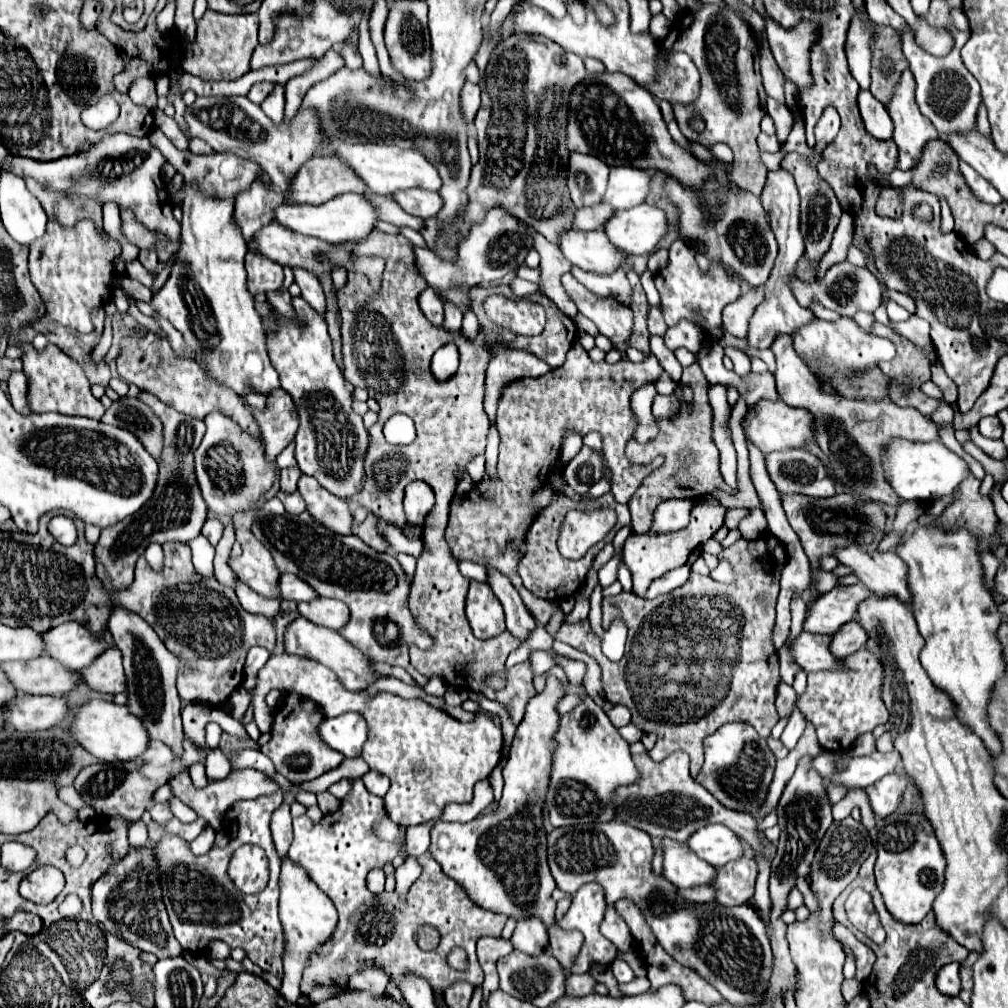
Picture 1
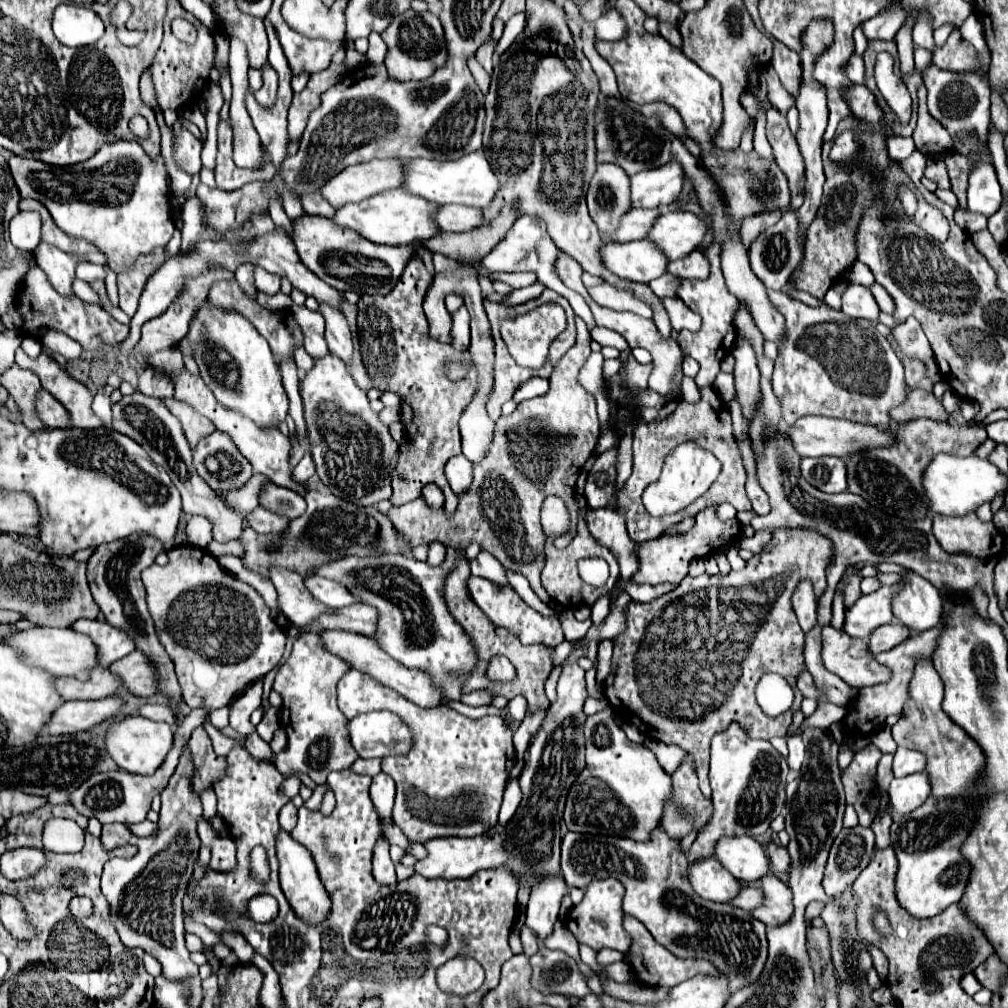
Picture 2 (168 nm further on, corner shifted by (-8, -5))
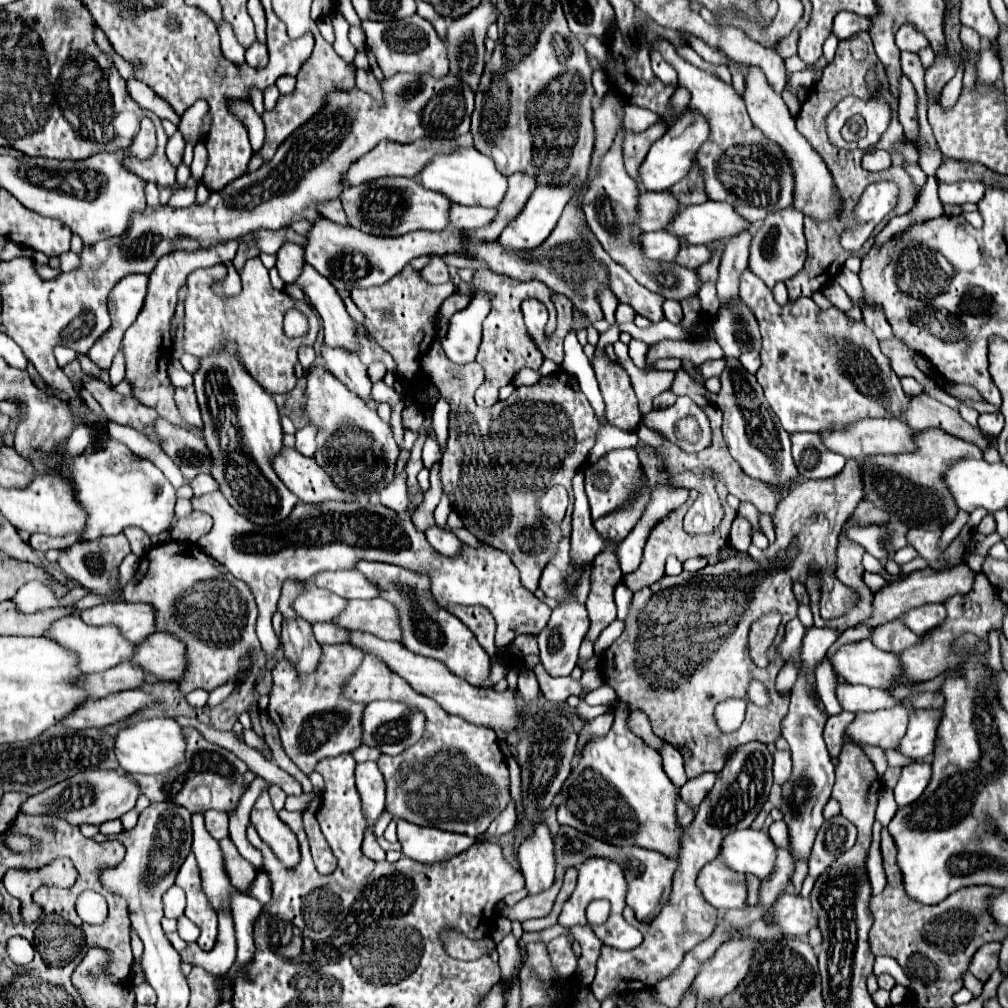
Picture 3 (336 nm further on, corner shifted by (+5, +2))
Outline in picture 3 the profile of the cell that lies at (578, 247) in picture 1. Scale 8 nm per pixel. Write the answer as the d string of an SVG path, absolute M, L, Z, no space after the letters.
M668 231L644 233L640 237L640 245L644 245L644 255L648 255L656 261L674 261L680 251L678 237Z

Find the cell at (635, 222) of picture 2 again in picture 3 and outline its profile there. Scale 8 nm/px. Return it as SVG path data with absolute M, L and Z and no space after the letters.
M650 191L640 195L640 219L638 227L642 231L660 231L678 213L678 199L670 191Z

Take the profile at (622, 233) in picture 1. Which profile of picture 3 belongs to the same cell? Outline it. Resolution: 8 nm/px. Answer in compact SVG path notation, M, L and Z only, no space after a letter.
M706 201L702 205L680 207L672 223L666 227L678 239L686 237L688 243L716 243L728 241L730 237L740 235L742 231L754 231L756 223L742 219L730 203Z

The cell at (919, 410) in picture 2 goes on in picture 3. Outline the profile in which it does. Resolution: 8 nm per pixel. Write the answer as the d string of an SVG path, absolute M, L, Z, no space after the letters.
M926 393L912 395L910 409L902 415L902 419L916 431L926 431L926 429L942 429L954 437L960 437L964 441L974 443L982 451L992 445L992 437L984 435L978 427L968 425L958 409L952 409L948 405L938 403L936 399L928 397Z

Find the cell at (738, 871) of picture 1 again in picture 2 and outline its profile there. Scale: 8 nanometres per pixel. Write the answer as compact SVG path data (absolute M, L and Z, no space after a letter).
M769 872L763 878L753 880L753 882L743 882L741 880L741 886L743 888L753 886L753 888L759 888L763 892L763 896L765 896L763 904L757 906L755 910L751 910L751 916L761 920L767 928L779 926L781 922L789 920L789 914L793 912L793 904L789 902L791 894L789 894L787 884L783 884L777 876L773 876Z

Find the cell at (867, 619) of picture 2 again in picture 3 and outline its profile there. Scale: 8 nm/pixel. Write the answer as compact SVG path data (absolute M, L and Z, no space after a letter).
M966 563L956 565L956 567L946 567L946 569L940 569L940 571L934 571L930 567L926 567L922 571L914 571L898 583L888 583L886 589L882 589L880 593L874 595L874 613L872 613L870 619L866 619L866 623L876 627L880 623L888 623L892 619L904 617L910 609L922 607L924 603L944 603L952 595L968 593L974 585L974 575L976 573Z

